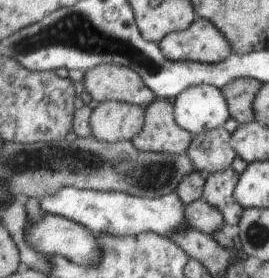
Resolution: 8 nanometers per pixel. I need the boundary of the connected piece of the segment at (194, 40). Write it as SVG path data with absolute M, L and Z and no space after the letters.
M196 17L187 30L168 34L158 42L167 60L215 64L227 59L231 45L211 21Z

